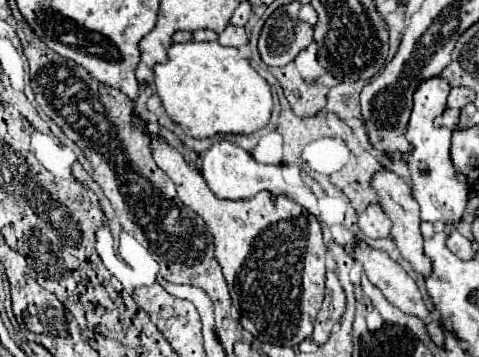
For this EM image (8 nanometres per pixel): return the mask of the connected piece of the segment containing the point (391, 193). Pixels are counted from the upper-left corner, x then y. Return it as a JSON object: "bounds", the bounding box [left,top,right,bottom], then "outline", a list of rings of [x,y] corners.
{"bounds":[370,166,430,276],"outline":[[[384,166],[384,170],[376,172],[372,176],[372,182],[370,186],[376,190],[378,194],[378,202],[382,206],[382,210],[386,212],[386,216],[392,220],[392,240],[396,242],[400,254],[412,264],[412,268],[426,276],[430,272],[430,260],[424,256],[424,250],[422,250],[422,234],[420,234],[420,216],[418,216],[418,202],[412,198],[410,194],[410,186],[404,182],[402,176],[398,176],[390,166]]]}

